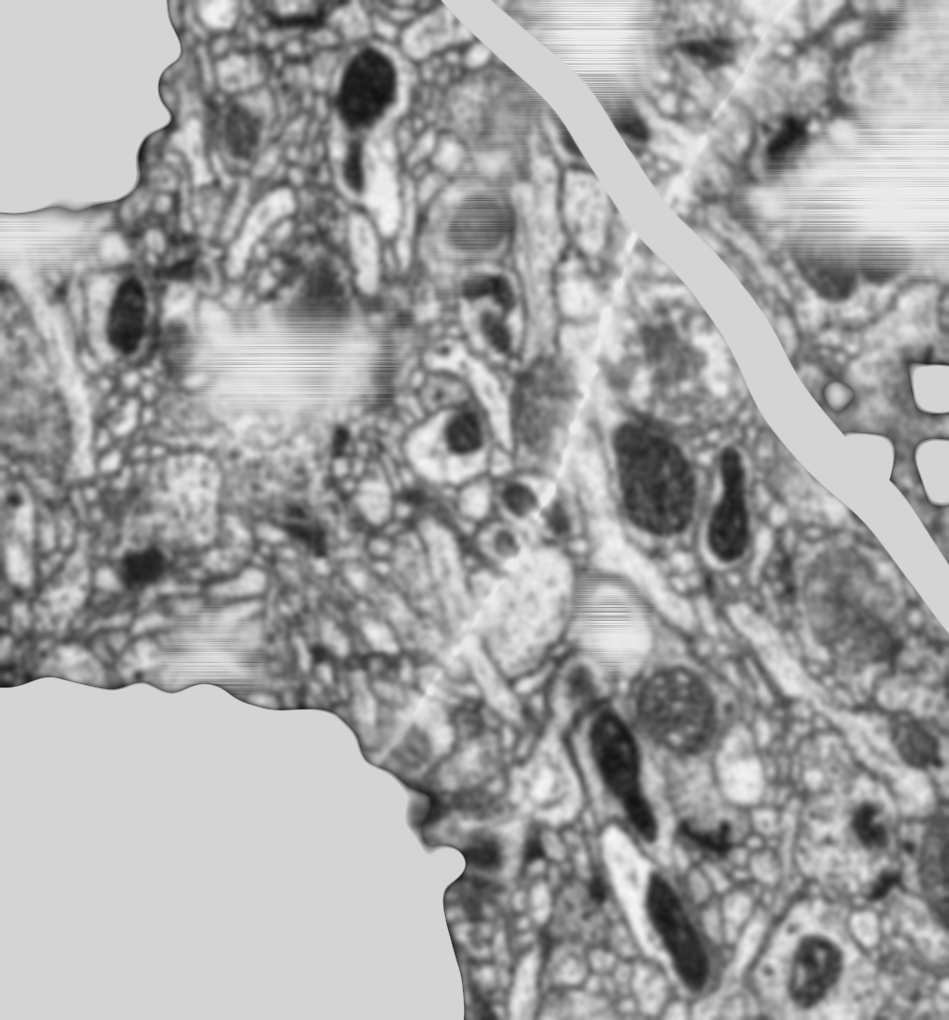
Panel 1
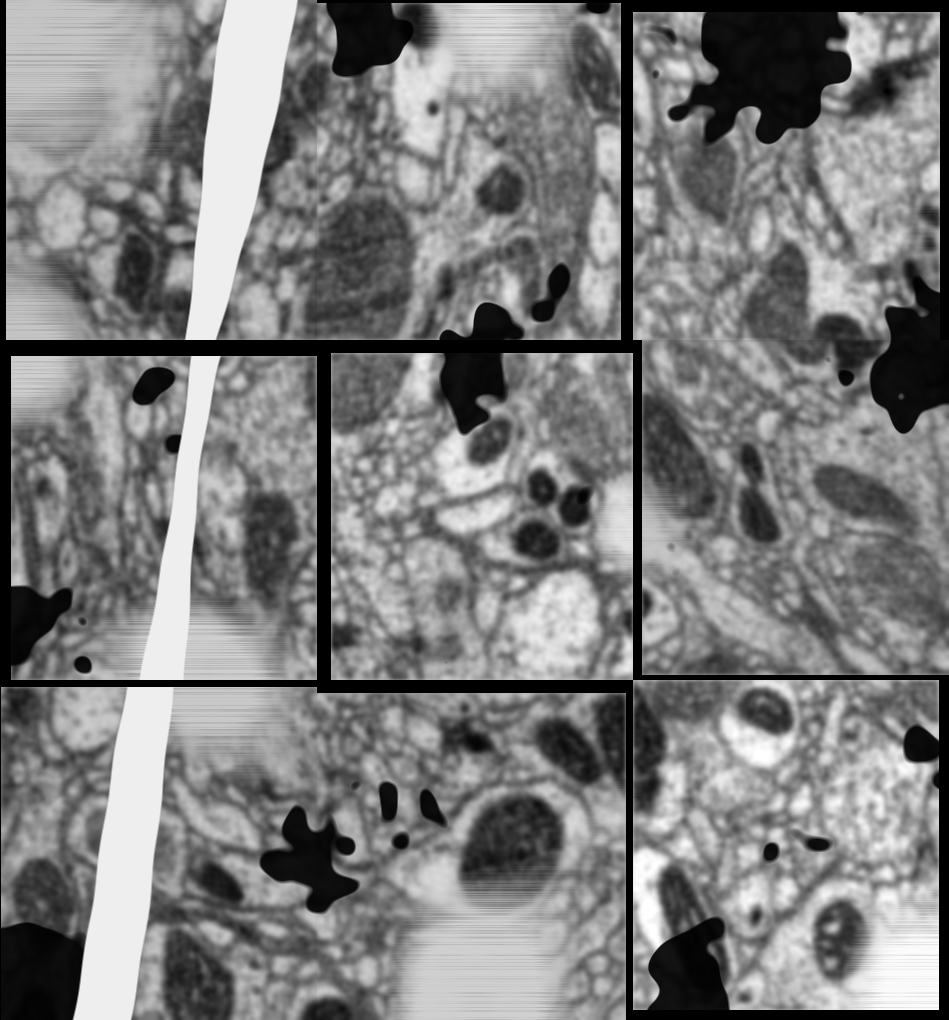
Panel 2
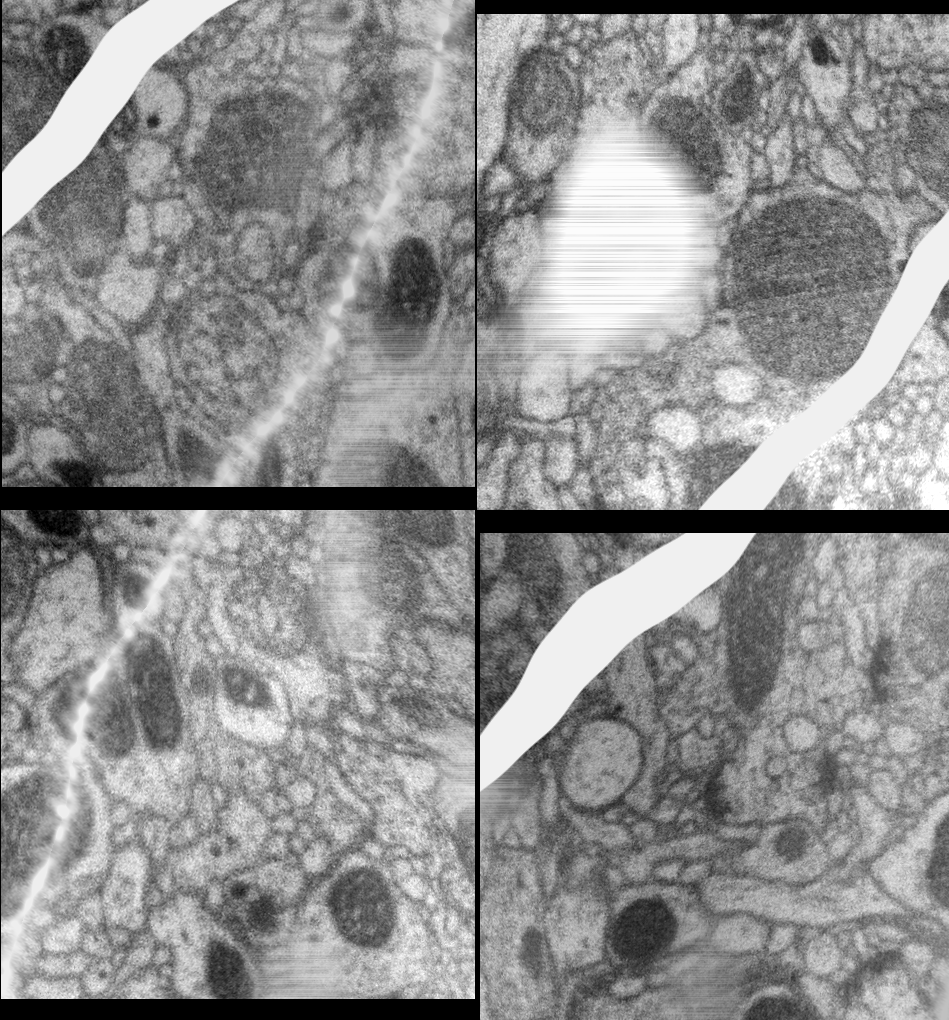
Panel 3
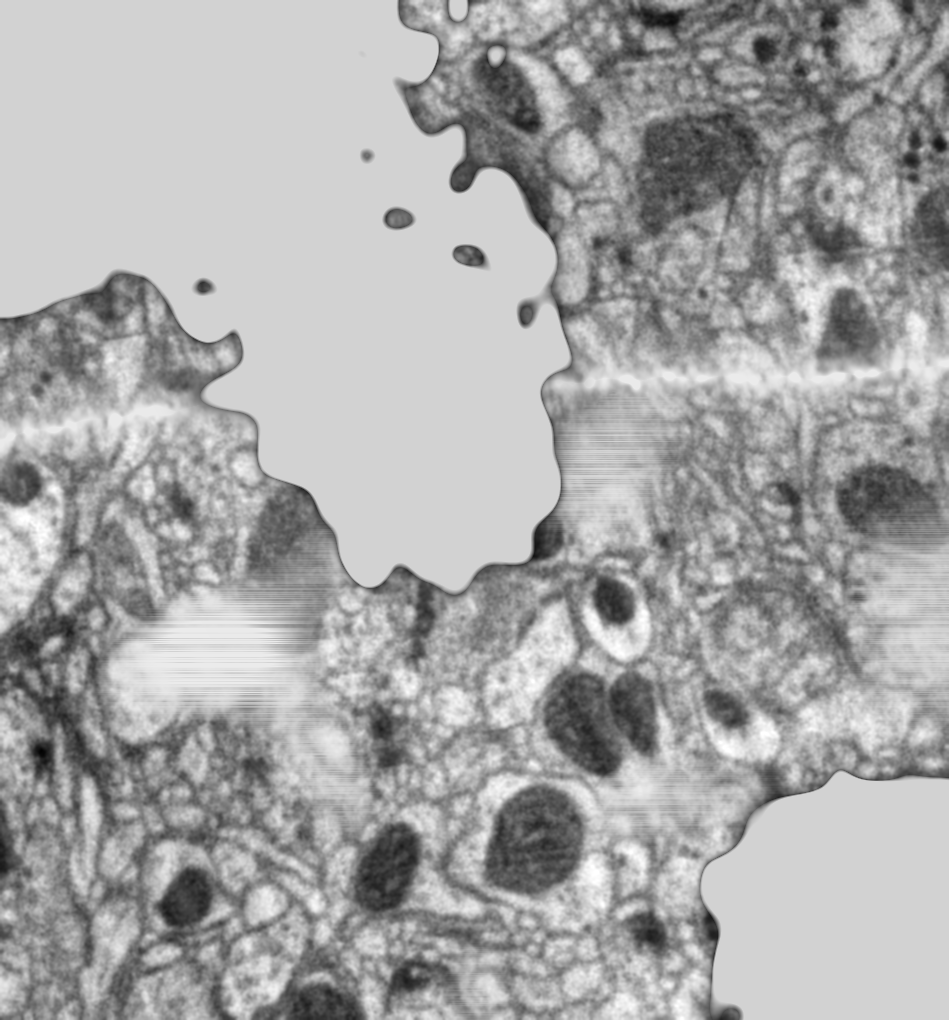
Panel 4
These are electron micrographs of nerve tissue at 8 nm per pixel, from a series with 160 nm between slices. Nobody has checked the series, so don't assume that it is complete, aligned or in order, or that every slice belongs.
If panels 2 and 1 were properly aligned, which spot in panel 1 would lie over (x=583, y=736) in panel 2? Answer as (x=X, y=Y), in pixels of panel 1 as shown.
(x=570, y=723)

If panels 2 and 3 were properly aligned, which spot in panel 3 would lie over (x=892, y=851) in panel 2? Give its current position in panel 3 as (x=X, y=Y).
(x=410, y=840)

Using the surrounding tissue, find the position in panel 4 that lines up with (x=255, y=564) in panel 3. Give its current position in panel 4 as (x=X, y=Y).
(x=754, y=590)

